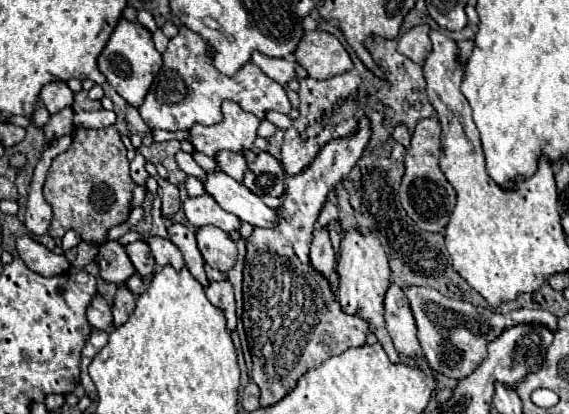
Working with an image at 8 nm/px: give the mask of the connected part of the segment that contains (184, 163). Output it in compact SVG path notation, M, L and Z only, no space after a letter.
M179 151L177 155L175 155L175 159L177 159L177 165L187 173L187 175L193 175L193 177L197 177L197 179L201 179L203 181L203 177L205 177L205 171L193 161L193 157L191 157L191 153L185 153L185 151Z

